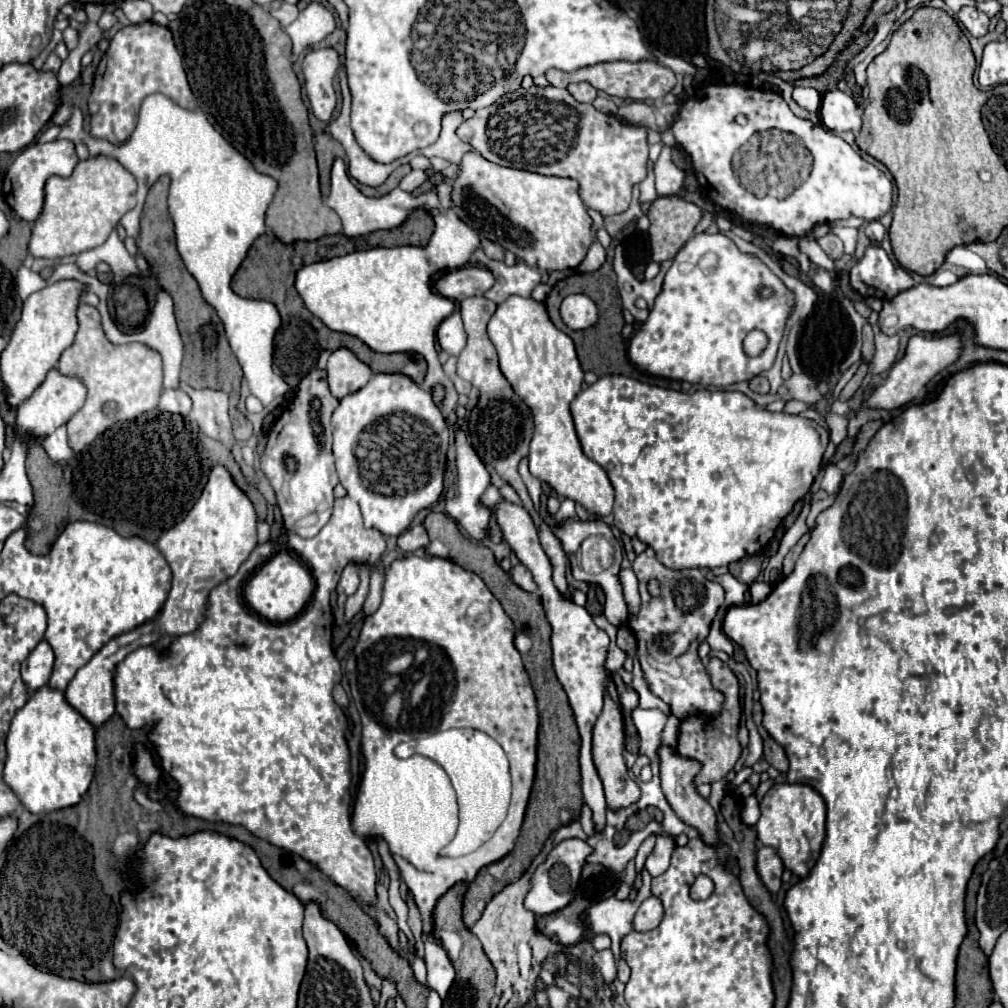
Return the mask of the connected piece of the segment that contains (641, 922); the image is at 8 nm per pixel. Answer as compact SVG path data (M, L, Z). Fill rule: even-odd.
M649 896L647 900L643 900L643 904L639 906L639 912L633 920L633 930L639 930L639 932L647 932L647 930L653 930L659 926L663 918L663 906L661 906L661 900L657 896Z

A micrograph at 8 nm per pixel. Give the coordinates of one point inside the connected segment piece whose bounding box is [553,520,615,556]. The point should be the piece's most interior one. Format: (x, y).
(571, 534)

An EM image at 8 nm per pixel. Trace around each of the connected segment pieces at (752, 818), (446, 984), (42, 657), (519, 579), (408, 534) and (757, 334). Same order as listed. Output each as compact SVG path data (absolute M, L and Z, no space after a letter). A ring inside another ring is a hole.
M749 796L749 798L743 802L741 820L743 820L743 824L747 824L747 826L755 826L755 824L757 824L757 820L759 820L759 802L757 802L755 796Z
M425 940L425 964L427 964L427 986L435 990L441 998L447 996L453 980L455 980L455 970L453 964L445 952L443 946Z
M43 640L37 644L37 648L29 654L29 658L21 666L21 678L29 692L35 692L43 688L43 684L49 682L49 676L53 672L53 650Z
M523 564L513 566L513 570L511 570L511 578L513 578L513 582L515 582L517 586L521 586L523 590L527 590L527 592L537 592L537 584L535 584L531 572L529 572Z
M421 524L419 526L411 526L409 530L405 530L397 540L397 546L403 552L415 552L419 548L425 548L427 544L429 544L429 536L427 536L427 530Z
M755 330L755 332L749 332L745 336L745 352L749 356L757 356L759 352L764 350L764 342L768 342L768 338L762 331Z

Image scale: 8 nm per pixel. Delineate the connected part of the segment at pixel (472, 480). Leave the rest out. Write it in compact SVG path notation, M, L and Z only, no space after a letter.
M457 428L455 430L455 464L457 464L457 488L459 488L459 496L453 498L453 502L447 502L447 514L457 520L471 538L475 540L483 540L489 538L489 518L491 518L491 510L487 506L481 504L481 496L483 492L491 486L491 474L487 472L487 468L483 466L483 462L479 460L479 456L475 454L475 450L471 448L471 444L467 442L467 436Z

